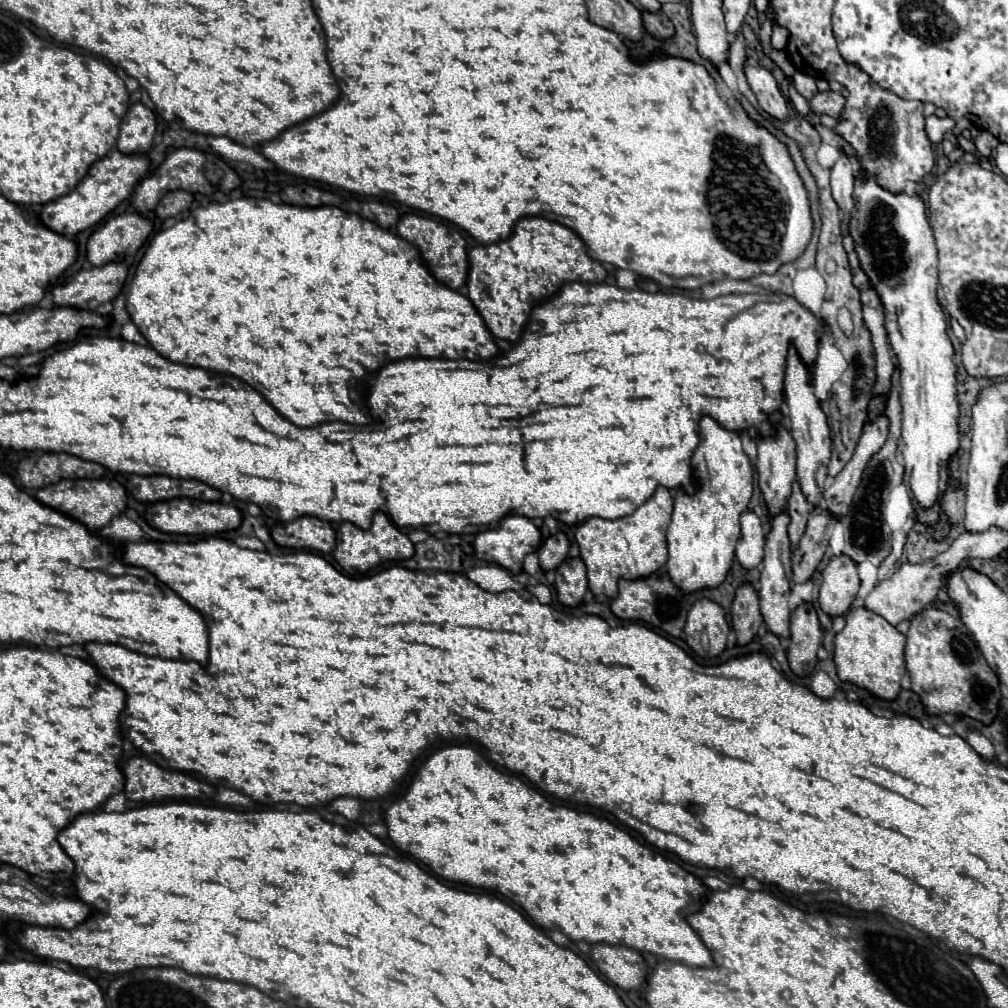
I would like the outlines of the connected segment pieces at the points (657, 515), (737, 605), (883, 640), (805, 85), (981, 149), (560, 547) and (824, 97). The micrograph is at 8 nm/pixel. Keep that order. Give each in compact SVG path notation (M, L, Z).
M658 487L656 493L640 505L632 515L622 519L602 519L590 517L576 527L575 541L580 545L580 557L588 569L588 585L592 593L604 593L608 599L616 597L616 583L620 577L638 579L652 571L658 571L666 559L666 529L670 525L673 497L666 487Z
M742 583L736 589L736 597L732 603L732 625L738 635L738 643L746 645L752 641L752 637L758 633L758 627L762 625L762 613L758 603L758 593L750 583Z
M850 607L846 613L846 627L834 637L834 663L838 677L868 689L880 699L896 699L902 673L906 671L904 645L906 637L884 617L866 607Z
M796 73L794 77L792 77L792 81L794 81L794 87L796 87L796 91L802 95L802 97L812 97L814 93L816 93L816 81L814 81L814 77L810 77L810 75L806 75L806 73Z
M982 131L980 135L978 135L978 139L976 139L976 149L978 149L978 153L982 155L982 157L986 157L986 159L990 159L990 153L992 153L992 149L998 145L998 139L994 139L994 135L990 135L988 131Z
M558 531L550 535L538 550L539 564L544 571L552 571L566 559L570 548L570 542L564 531Z
M826 91L826 93L816 93L812 99L810 99L810 109L816 113L816 115L830 115L830 117L838 117L842 107L844 107L844 97L840 93L832 93L832 91Z

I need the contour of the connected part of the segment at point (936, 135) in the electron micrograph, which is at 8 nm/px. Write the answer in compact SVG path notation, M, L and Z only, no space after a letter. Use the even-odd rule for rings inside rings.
M930 115L930 117L926 119L926 135L928 135L928 139L930 139L932 143L940 143L940 141L942 141L942 135L944 135L946 131L950 131L952 127L954 127L954 121L952 121L950 117L938 119L936 115Z

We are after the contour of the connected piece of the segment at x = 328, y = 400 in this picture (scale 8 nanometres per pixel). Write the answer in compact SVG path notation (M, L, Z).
M240 197L226 203L208 203L206 207L196 207L190 211L190 217L184 221L178 221L170 229L164 229L154 235L150 241L144 257L140 259L136 273L132 277L128 295L126 295L126 311L142 337L150 343L154 351L158 351L162 357L202 367L206 371L216 373L230 373L234 377L244 379L250 383L258 393L266 397L266 401L290 423L298 427L312 427L326 421L344 421L352 425L366 425L370 423L370 413L364 403L356 403L350 397L352 383L356 383L358 391L364 391L364 377L378 371L388 361L398 361L406 357L438 357L438 359L490 359L500 353L496 343L492 341L490 331L486 331L486 325L482 323L482 317L474 311L468 297L460 295L458 291L438 283L426 265L422 263L416 247L408 241L404 241L398 235L392 235L390 231L378 227L376 223L362 219L356 213L346 213L338 207L322 205L322 207L298 207L298 205L286 205L286 203L272 203L270 199L252 199L252 197Z

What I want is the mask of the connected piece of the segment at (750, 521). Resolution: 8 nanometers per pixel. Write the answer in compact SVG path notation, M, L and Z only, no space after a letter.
M744 511L740 515L740 525L742 535L736 545L736 559L742 567L754 569L762 563L764 557L764 529L758 515L752 511Z

